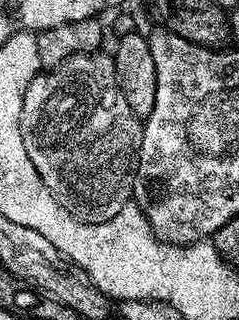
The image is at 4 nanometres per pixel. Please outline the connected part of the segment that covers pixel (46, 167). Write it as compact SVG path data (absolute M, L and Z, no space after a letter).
M97 49L85 53L89 55L73 55L77 53L69 53L56 65L50 66L53 67L50 71L45 69L34 75L33 80L25 87L23 105L19 109L19 133L23 141L23 149L27 153L27 157L31 157L31 165L35 165L39 177L43 181L43 185L47 185L51 197L55 197L57 204L60 205L68 215L72 215L73 218L79 220L83 225L96 225L107 221L111 217L118 215L118 213L127 206L127 192L131 187L131 172L135 167L135 152L142 129L142 124L139 122L138 116L134 115L131 108L127 105L127 101L123 101L123 97L117 89L117 80L113 77L112 54L105 53L105 55L100 55L101 53L102 52Z

